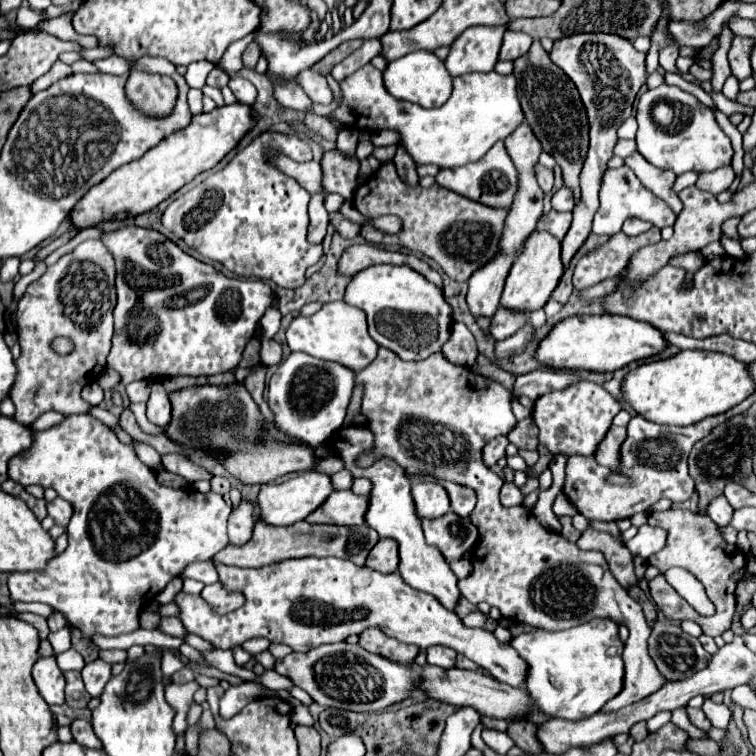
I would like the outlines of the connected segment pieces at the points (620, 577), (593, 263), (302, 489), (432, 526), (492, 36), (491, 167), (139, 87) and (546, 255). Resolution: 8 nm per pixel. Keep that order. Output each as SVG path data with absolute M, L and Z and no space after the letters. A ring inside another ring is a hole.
M587 530L579 538L577 546L581 550L599 550L599 552L603 552L605 560L607 560L607 564L611 568L611 574L615 576L615 580L623 588L629 588L629 586L637 584L635 582L635 572L633 572L633 556L631 556L631 552L625 548L623 542L619 542L609 532Z
M651 228L649 232L643 232L633 238L625 236L623 232L611 236L611 240L607 244L587 252L585 258L581 258L577 262L575 272L573 272L573 288L581 290L587 286L593 286L605 278L621 274L627 268L631 256L639 248L655 244L659 240L661 240L659 228Z
M297 472L297 474L289 474L283 476L279 480L267 482L261 486L259 492L259 508L261 508L261 518L269 524L275 526L285 526L285 524L295 524L299 520L305 520L311 512L315 512L315 508L319 508L329 494L333 492L333 482L329 474L323 472Z
M455 512L433 520L421 520L421 526L427 542L439 548L447 562L459 560L477 542L477 528L469 518L461 518Z
M471 26L453 44L445 60L451 76L491 72L499 60L503 26Z
M497 142L481 160L471 162L467 166L459 166L459 168L443 168L439 170L439 174L435 176L437 184L443 188L449 188L461 196L467 196L475 202L481 202L485 206L493 206L493 208L511 208L513 196L519 188L517 182L517 168L513 164L513 160L509 158L505 144Z
M131 72L125 96L135 106L135 110L151 118L163 118L173 112L177 90L175 82L169 80L167 76Z
M533 232L533 236L527 238L521 254L515 258L515 264L509 270L509 276L505 280L505 290L501 296L501 306L515 312L541 310L551 298L551 292L555 290L563 272L565 264L561 260L561 246L557 238L547 236L547 232Z

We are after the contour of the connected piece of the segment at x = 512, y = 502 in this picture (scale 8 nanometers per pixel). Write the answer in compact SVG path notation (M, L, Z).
M507 482L503 484L499 498L501 498L503 506L519 506L523 502L523 494L521 494L521 490L513 482L511 484L507 484Z

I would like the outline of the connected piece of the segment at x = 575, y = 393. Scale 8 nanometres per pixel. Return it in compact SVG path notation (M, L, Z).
M579 382L567 390L549 392L537 398L533 406L533 420L539 426L539 444L547 446L551 454L563 452L567 456L593 456L619 410L621 402L615 400L603 386L593 382Z

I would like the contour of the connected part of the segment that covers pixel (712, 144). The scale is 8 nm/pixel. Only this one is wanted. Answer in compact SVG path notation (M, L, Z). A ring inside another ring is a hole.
M663 84L655 90L647 90L645 94L641 94L637 100L635 118L639 122L637 150L643 154L643 158L647 162L651 162L657 168L671 170L679 176L679 174L691 172L691 170L693 172L711 172L711 170L731 164L731 158L733 158L731 140L717 124L713 110L677 86ZM659 102L665 102L665 104L673 106L673 110L677 110L677 116L673 118L675 122L671 124L675 128L671 128L671 126L663 128L663 126L655 124L653 110L655 110L655 104L659 104Z

